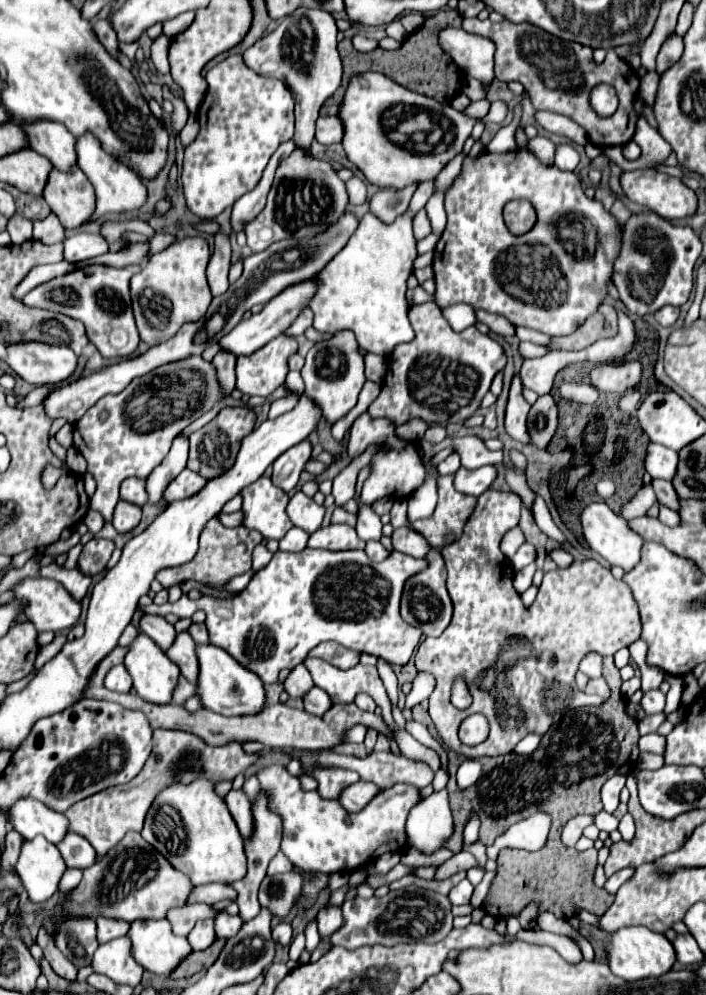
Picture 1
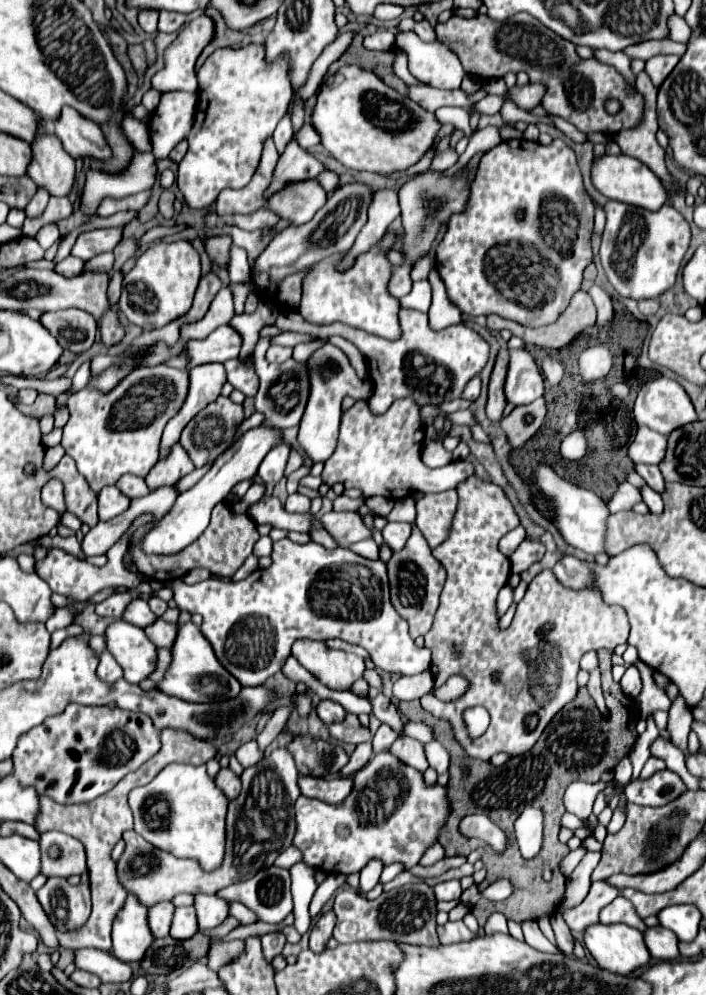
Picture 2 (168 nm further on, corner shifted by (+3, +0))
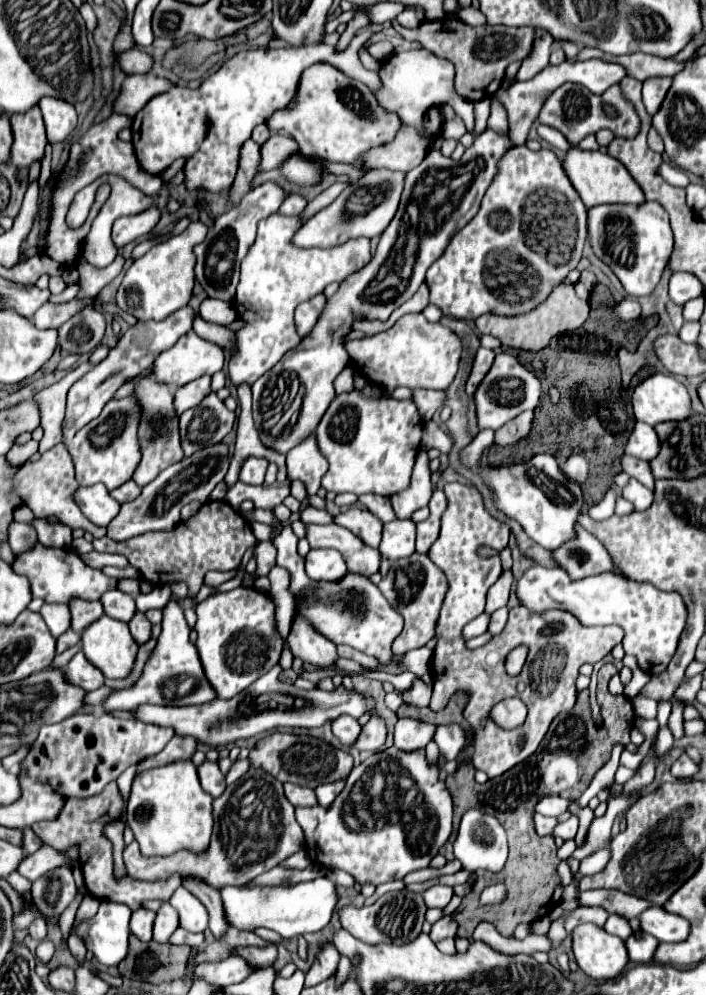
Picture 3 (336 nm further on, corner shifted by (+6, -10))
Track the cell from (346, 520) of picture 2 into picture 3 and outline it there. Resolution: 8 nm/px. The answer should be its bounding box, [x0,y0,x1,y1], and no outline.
[333,507,383,547]

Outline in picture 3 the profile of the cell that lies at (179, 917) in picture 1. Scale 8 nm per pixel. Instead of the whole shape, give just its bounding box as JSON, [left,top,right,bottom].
[131,909,155,941]

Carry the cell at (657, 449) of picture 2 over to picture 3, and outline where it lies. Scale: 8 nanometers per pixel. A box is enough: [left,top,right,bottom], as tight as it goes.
[625,423,661,461]

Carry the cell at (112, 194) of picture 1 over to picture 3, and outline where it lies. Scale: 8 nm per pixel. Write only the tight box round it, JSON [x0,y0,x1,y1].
[39,97,77,143]

